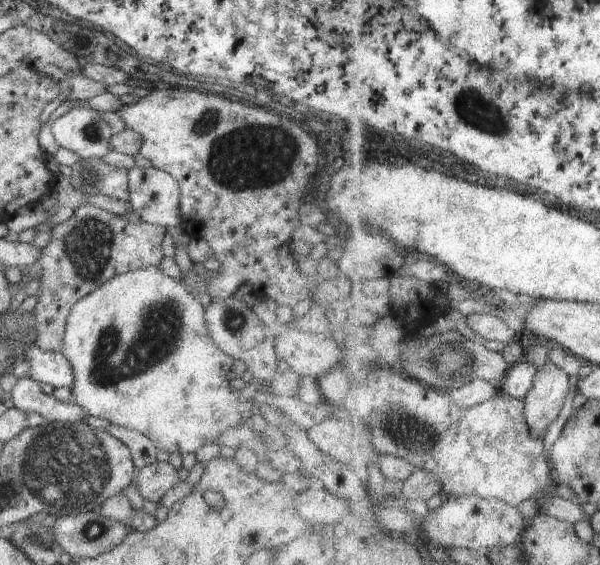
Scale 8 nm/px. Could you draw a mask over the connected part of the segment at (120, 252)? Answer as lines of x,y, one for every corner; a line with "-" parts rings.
90,203
76,209
70,219
57,223
51,231
50,245
42,248
39,259
42,270
38,303
31,313
37,346
42,351
60,352
67,317
77,301
114,276
135,269
158,267
164,257
162,235
165,232
158,225
130,223
121,215

